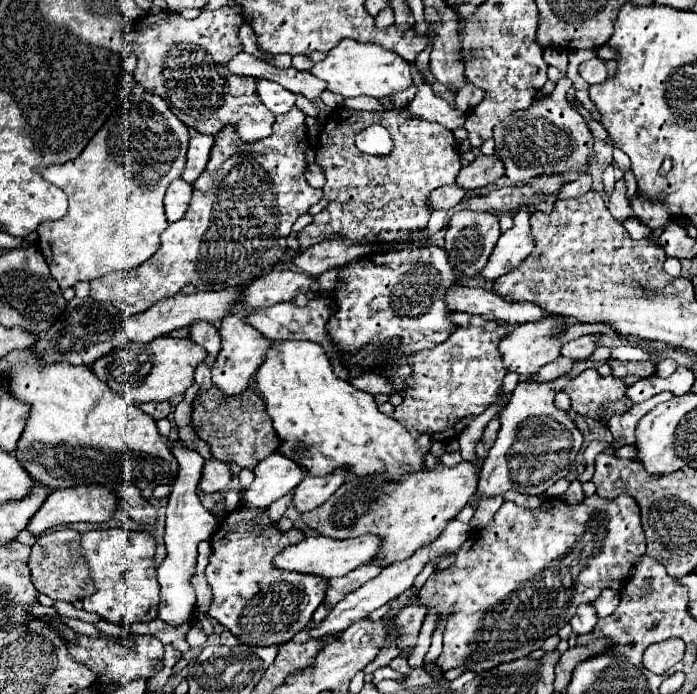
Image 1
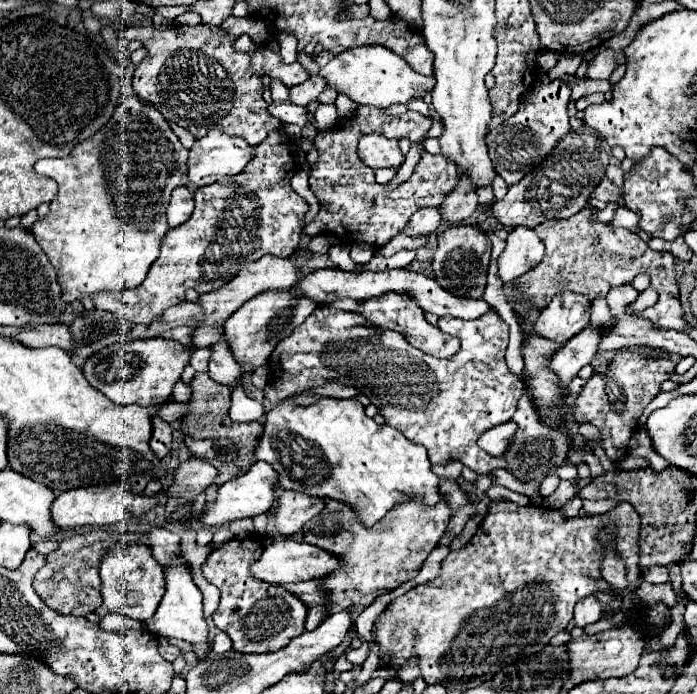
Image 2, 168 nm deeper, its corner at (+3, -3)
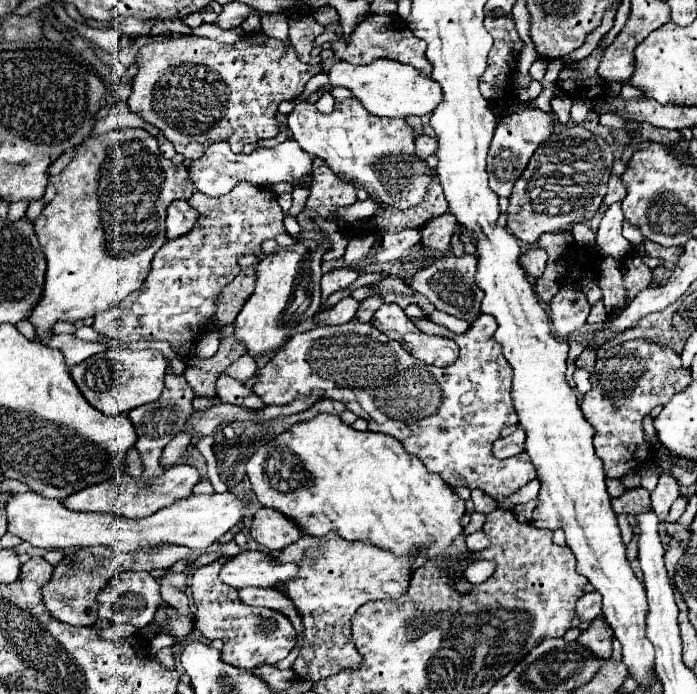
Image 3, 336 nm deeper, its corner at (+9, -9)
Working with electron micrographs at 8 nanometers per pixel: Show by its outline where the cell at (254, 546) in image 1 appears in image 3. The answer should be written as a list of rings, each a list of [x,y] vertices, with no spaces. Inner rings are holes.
[[[219,558],[199,570],[191,578],[191,596],[195,604],[195,630],[199,630],[209,640],[223,640],[221,660],[237,666],[255,670],[261,664],[277,664],[283,660],[295,646],[295,630],[283,614],[269,608],[251,608],[237,598],[237,590],[225,586],[219,580],[219,570],[227,558]]]

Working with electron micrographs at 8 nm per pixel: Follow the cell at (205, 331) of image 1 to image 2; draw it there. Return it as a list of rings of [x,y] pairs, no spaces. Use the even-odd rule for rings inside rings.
[[[221,338],[217,344],[211,346],[211,360],[209,360],[209,376],[225,386],[235,386],[241,384],[239,376],[241,376],[241,368],[235,362],[229,346],[225,344],[225,340]]]

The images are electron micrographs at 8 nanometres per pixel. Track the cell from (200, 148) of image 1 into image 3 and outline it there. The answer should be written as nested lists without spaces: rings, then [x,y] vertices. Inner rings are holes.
[[[285,140],[279,146],[271,150],[253,150],[253,154],[233,154],[227,142],[219,142],[207,148],[203,158],[191,162],[189,176],[195,184],[195,188],[207,196],[223,196],[235,188],[237,182],[253,182],[259,186],[271,186],[277,182],[287,182],[299,186],[305,180],[311,180],[313,172],[313,158],[297,146],[293,140]]]

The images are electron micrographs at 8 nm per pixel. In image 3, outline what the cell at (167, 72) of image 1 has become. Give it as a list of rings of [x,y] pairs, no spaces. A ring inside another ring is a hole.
[[[263,32],[245,34],[233,44],[221,44],[199,36],[175,36],[167,42],[151,42],[139,50],[137,66],[139,72],[133,78],[133,94],[127,100],[131,112],[159,128],[161,134],[173,142],[175,150],[189,160],[201,158],[205,148],[213,142],[229,142],[231,150],[241,154],[245,144],[253,144],[261,138],[275,138],[279,134],[279,104],[283,100],[295,100],[305,90],[309,78],[323,72],[321,64],[313,66],[301,62],[291,44],[285,48],[285,42],[269,38]]]

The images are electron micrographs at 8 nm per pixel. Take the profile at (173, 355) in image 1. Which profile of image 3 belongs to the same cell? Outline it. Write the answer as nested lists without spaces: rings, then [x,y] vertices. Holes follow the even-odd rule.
[[[109,348],[73,366],[71,378],[89,404],[93,404],[103,414],[121,416],[141,404],[155,402],[161,396],[165,372],[167,372],[167,360],[157,350]]]

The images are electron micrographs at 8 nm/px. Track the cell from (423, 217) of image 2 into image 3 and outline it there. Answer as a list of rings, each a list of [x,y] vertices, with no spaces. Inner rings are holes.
[[[405,228],[395,234],[385,234],[377,244],[377,254],[373,256],[373,262],[395,262],[401,256],[407,256],[411,248],[415,248],[419,242],[421,234],[413,228]]]

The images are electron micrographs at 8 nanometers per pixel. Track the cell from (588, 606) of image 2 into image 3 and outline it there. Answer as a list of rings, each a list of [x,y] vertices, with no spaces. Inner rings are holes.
[[[589,592],[583,594],[577,602],[577,616],[581,620],[595,620],[601,614],[601,594]]]

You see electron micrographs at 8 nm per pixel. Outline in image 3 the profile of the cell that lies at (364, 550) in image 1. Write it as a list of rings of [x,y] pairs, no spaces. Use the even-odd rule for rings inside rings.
[[[241,550],[237,556],[229,558],[219,578],[227,586],[245,588],[245,586],[259,586],[271,588],[273,584],[285,582],[297,574],[295,564],[277,564],[269,554],[259,550]]]

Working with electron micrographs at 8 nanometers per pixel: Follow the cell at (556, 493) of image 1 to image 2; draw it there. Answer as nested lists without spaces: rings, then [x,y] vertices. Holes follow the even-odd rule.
[[[556,475],[548,476],[545,478],[540,486],[540,493],[542,497],[548,497],[551,495],[557,489],[560,481],[561,479]]]

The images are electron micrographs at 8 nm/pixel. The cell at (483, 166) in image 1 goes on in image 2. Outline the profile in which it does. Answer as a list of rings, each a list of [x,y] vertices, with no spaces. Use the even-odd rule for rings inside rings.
[[[459,178],[457,188],[453,188],[443,204],[441,204],[441,214],[443,220],[451,222],[451,224],[459,224],[467,218],[471,218],[471,214],[477,210],[477,188],[467,188],[467,180]]]

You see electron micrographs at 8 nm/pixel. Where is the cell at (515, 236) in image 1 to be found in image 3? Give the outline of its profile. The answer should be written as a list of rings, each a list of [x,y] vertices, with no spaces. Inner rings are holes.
[[[535,248],[527,254],[521,254],[519,262],[527,274],[531,274],[533,278],[541,278],[541,274],[545,272],[545,266],[547,266],[547,252],[543,248]]]

